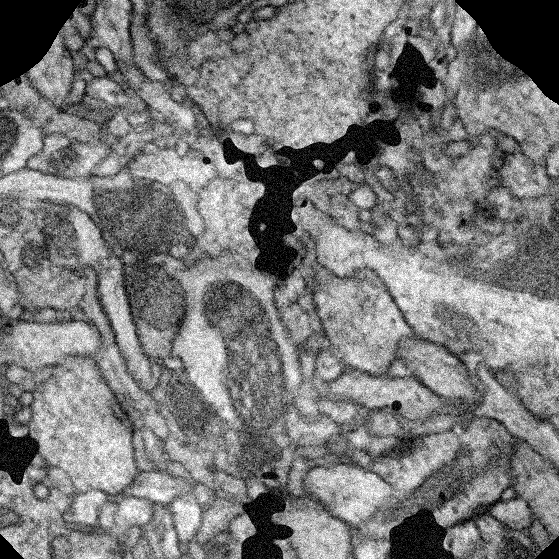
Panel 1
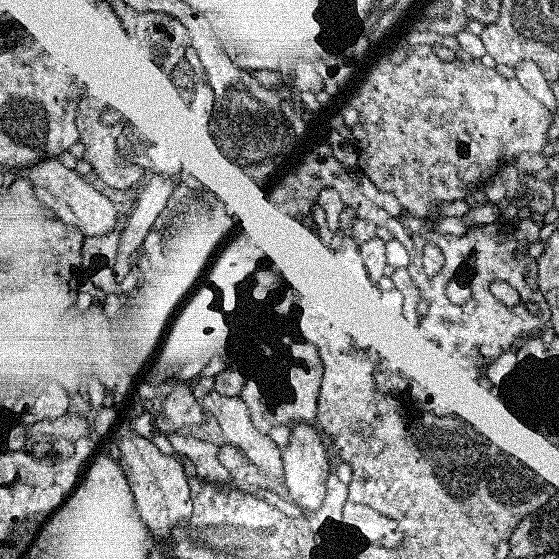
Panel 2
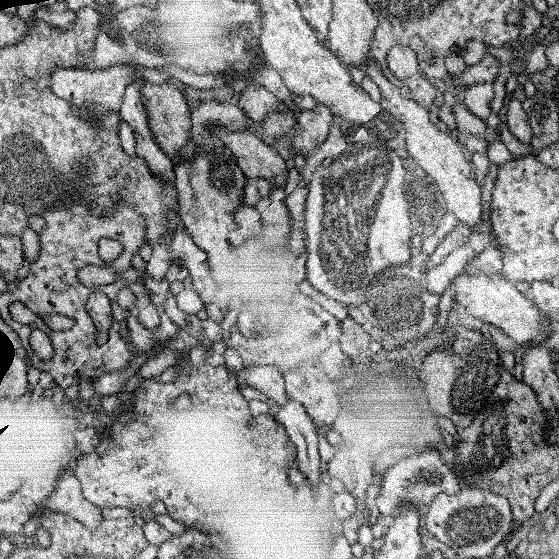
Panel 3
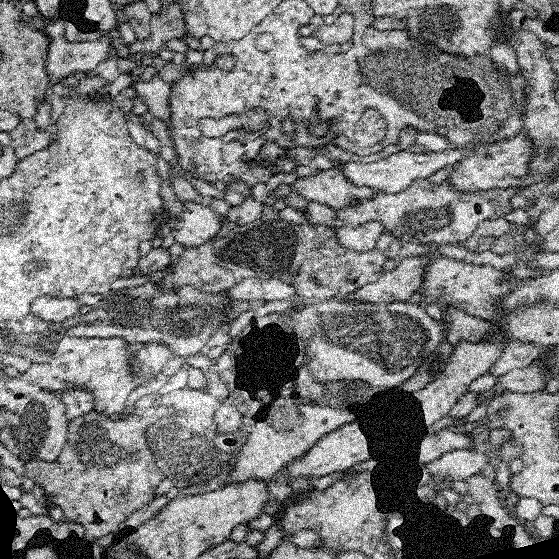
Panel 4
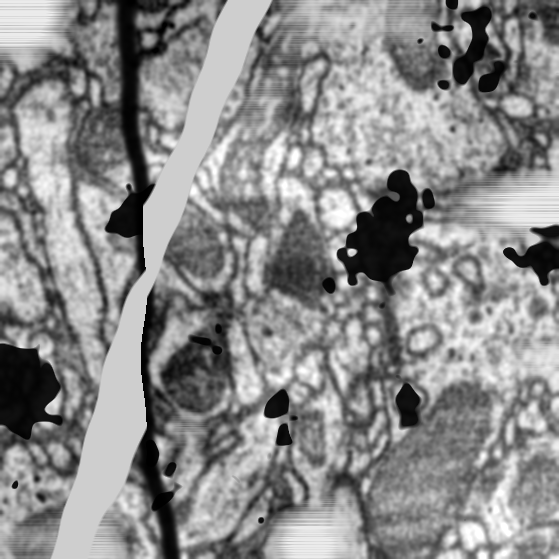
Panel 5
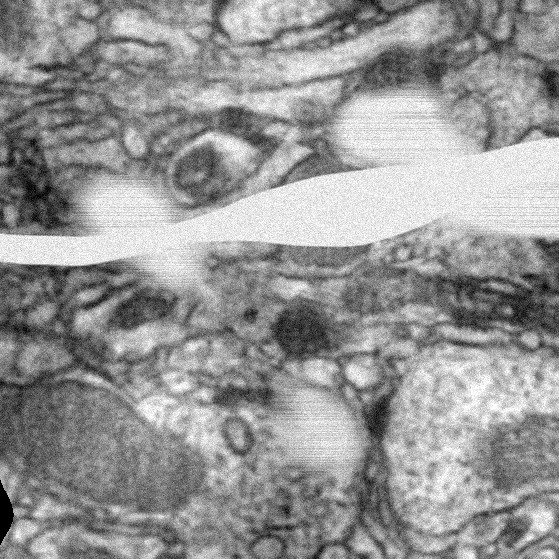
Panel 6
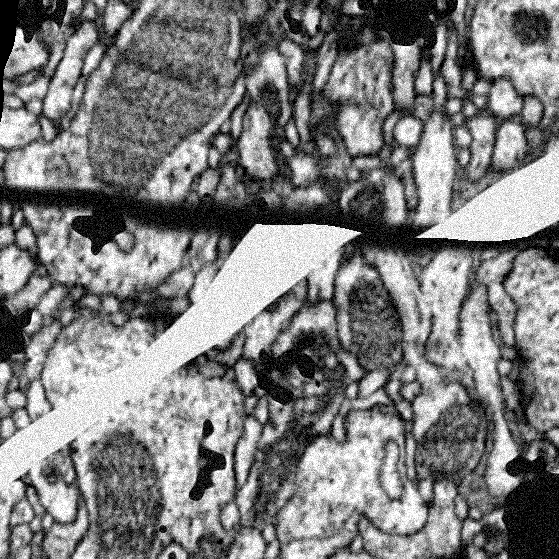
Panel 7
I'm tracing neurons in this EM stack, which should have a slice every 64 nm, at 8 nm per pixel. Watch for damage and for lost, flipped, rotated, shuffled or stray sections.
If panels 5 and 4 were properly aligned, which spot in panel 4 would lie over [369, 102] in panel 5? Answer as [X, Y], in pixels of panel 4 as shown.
[72, 249]

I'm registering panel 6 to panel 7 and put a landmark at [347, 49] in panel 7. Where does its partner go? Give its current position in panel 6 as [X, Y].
[66, 213]

